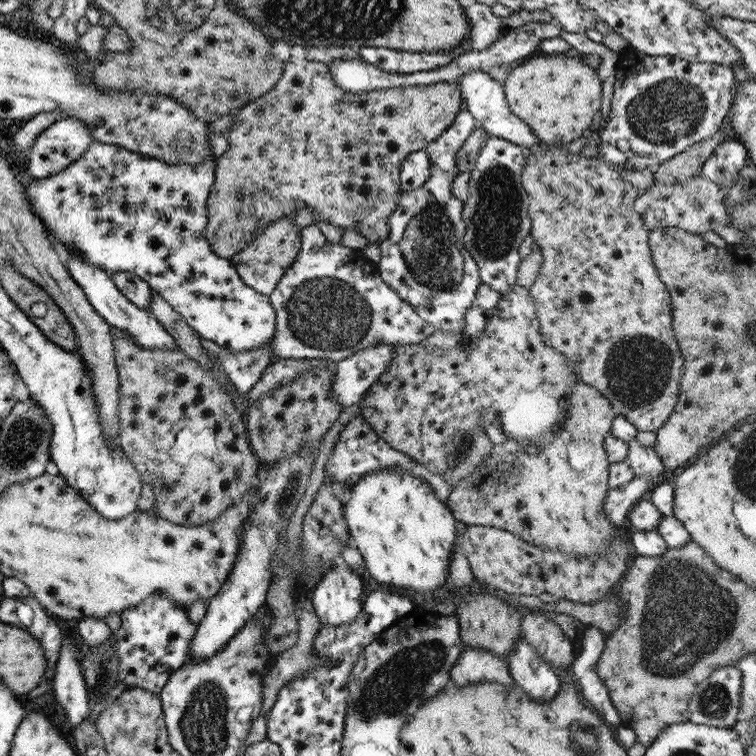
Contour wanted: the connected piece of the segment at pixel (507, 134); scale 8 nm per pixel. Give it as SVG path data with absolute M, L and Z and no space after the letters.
M471 70L463 73L461 77L457 77L454 83L461 90L463 108L472 115L477 122L477 126L483 128L487 135L501 137L505 140L509 139L516 145L524 146L525 148L529 148L531 145L539 142L535 138L535 134L531 134L529 126L511 113L506 105L502 84L493 80L487 72Z

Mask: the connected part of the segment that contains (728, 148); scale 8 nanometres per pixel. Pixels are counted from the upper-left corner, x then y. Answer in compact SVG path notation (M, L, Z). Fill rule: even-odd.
M723 141L718 144L713 154L701 164L700 174L716 185L729 187L738 171L748 162L747 149L741 141Z

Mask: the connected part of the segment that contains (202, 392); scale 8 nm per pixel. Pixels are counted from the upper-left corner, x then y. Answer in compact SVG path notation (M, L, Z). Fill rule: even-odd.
M110 327L110 330L113 334L113 357L115 357L116 372L118 373L120 385L117 413L117 419L119 419L117 442L121 451L127 456L129 462L133 464L133 468L138 472L142 483L151 486L152 493L154 494L154 512L157 516L173 524L201 525L205 521L217 519L227 509L229 504L238 502L241 495L256 481L258 460L248 445L241 407L228 398L227 394L217 385L211 373L202 370L199 364L197 364L197 360L191 360L189 356L185 356L177 347L169 348L169 350L163 348L144 349L137 346L127 334L114 334L117 328ZM163 366L167 368L167 372L159 374L157 368L163 368Z

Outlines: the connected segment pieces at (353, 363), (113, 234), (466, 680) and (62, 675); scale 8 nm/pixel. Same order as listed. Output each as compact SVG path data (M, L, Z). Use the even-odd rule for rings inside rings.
M379 344L335 362L330 398L334 398L334 402L338 402L342 408L361 400L380 374L389 367L391 358L393 345Z
M93 141L85 152L81 153L81 156L77 157L77 160L73 161L66 168L63 168L60 172L53 173L45 178L34 179L29 181L24 188L24 194L31 206L31 210L37 214L37 218L41 218L43 226L47 228L47 233L53 236L53 240L60 250L77 250L77 254L87 262L87 264L93 264L97 266L99 270L103 270L108 274L113 272L131 272L135 277L141 278L143 282L148 284L151 290L155 290L169 306L183 319L183 322L194 330L196 334L199 334L201 338L205 340L211 340L223 349L229 349L229 351L243 351L257 347L272 339L274 334L275 324L275 311L269 302L267 296L261 293L255 292L254 288L249 288L249 285L243 284L243 281L239 278L235 270L235 266L232 265L230 259L224 259L213 254L211 246L205 242L203 233L205 225L207 224L207 205L206 200L209 196L214 181L214 160L203 160L199 165L195 167L189 167L186 165L165 165L161 160L155 160L153 158L143 158L138 155L137 152L129 152L129 150L123 150L117 146L111 144L103 144L97 141ZM129 204L131 204L131 213L135 216L135 223L129 224Z
M465 647L457 662L449 671L451 684L463 688L475 682L495 682L505 688L511 688L514 680L508 672L508 664L501 658L489 654L482 649L469 649Z
M70 634L62 638L59 656L55 662L52 677L53 696L57 704L63 708L67 722L72 729L83 722L91 706L87 702L85 681L75 661L77 650L73 650Z

